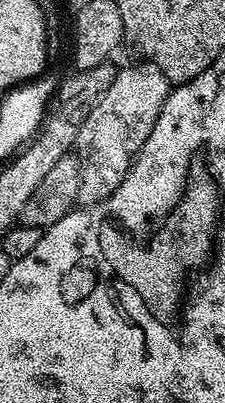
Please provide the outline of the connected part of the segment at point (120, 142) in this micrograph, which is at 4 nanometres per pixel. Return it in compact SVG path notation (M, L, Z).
M144 66L117 69L110 88L106 88L102 100L98 100L90 116L86 116L74 147L85 175L105 170L112 180L125 178L142 144L146 144L146 136L154 132L162 104L168 98L170 83L162 71Z

